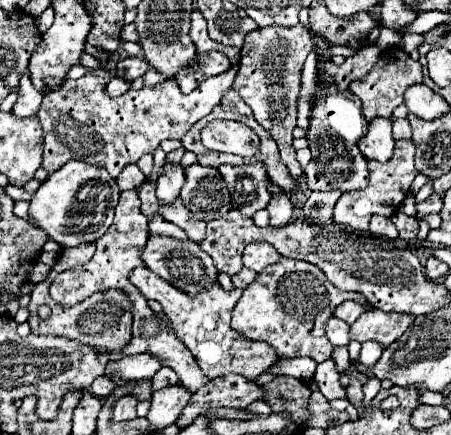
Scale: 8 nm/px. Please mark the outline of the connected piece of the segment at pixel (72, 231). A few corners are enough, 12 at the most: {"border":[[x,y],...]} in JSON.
{"border":[[83,161],[53,171],[29,219],[61,247],[113,223],[115,179]]}

